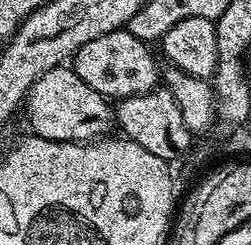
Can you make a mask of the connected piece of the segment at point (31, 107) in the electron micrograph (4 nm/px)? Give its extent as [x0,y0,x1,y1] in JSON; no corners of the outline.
[26,64,114,143]

